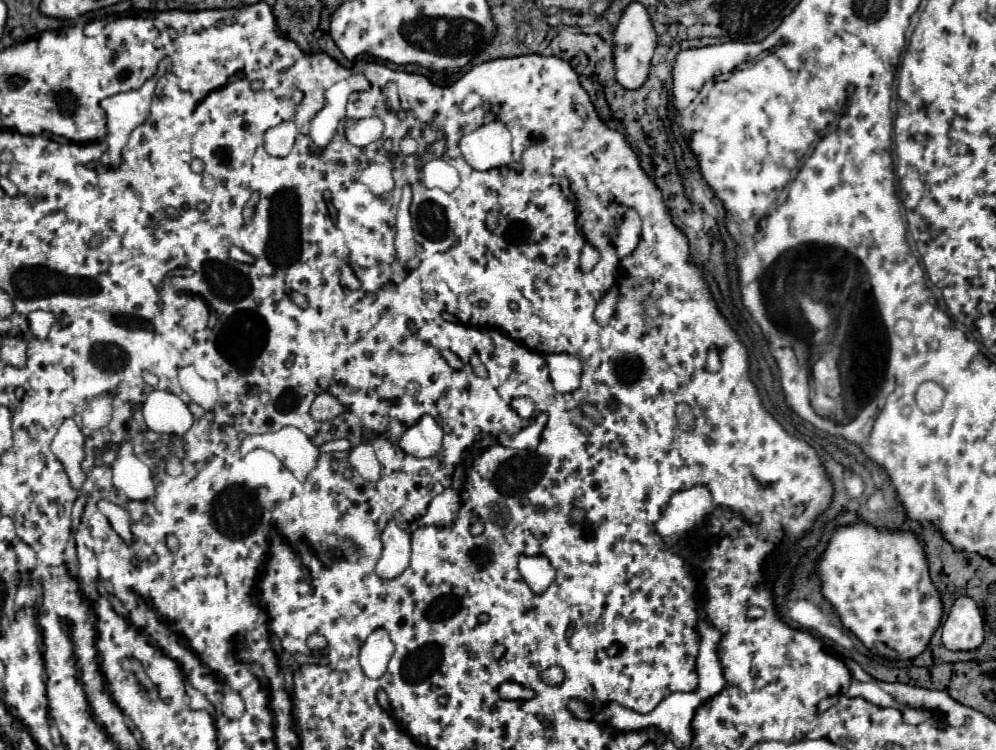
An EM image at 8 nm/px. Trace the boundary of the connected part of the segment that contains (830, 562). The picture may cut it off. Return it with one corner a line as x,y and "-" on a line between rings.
870,524
838,528
818,562
816,578
822,584
824,598
834,606
842,624
852,630
860,638
860,642
870,650
874,644
884,642
896,652
898,660
912,660
926,648
934,630
940,624
940,596
928,576
928,562
924,558
923,543
912,532
880,532

